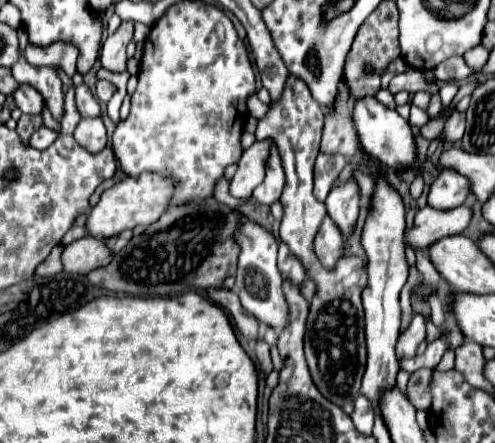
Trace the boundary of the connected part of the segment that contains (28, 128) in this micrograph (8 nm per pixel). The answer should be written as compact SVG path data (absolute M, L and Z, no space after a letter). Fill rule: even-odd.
M22 115L18 119L18 137L22 139L22 143L30 143L30 137L34 131L38 131L42 127L42 115Z

